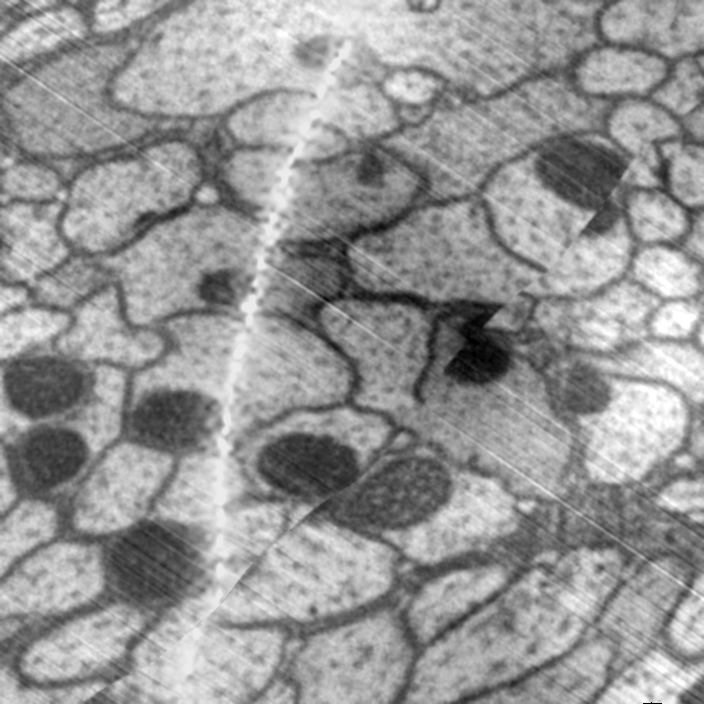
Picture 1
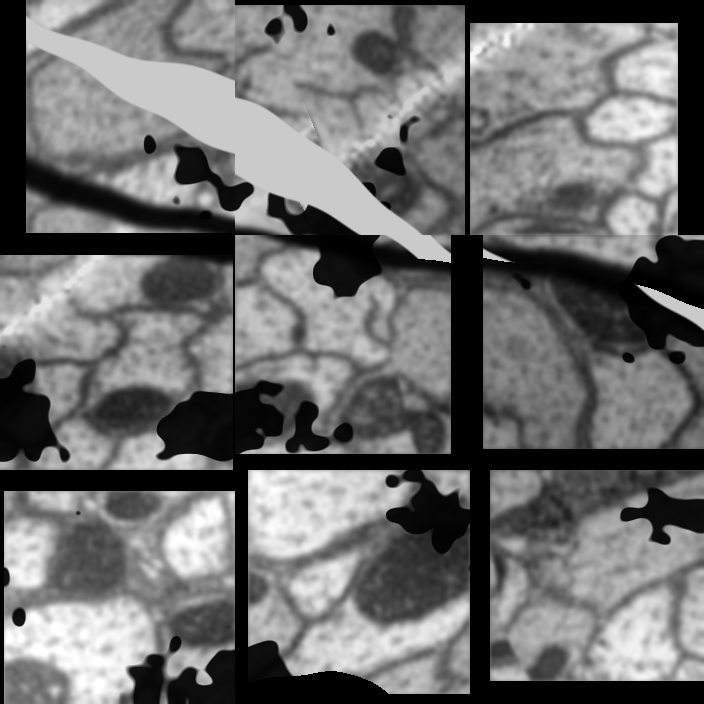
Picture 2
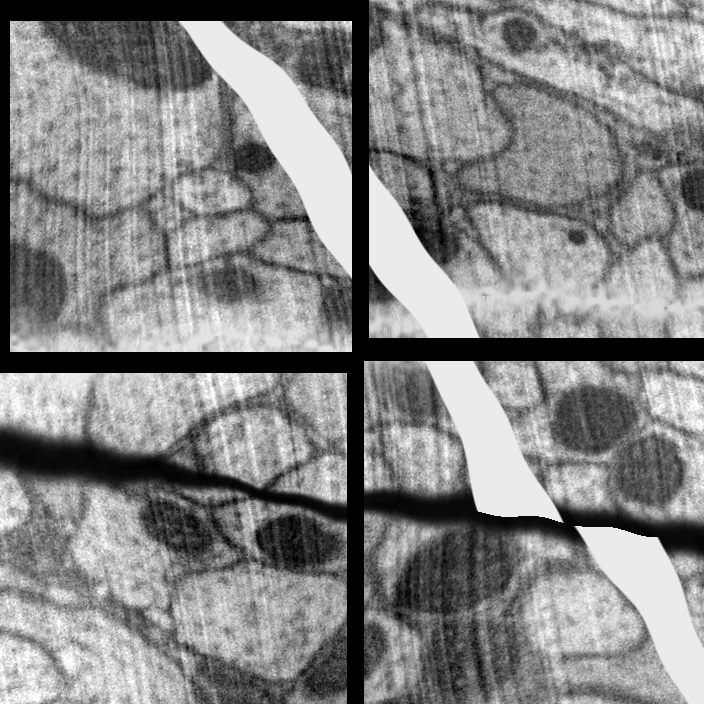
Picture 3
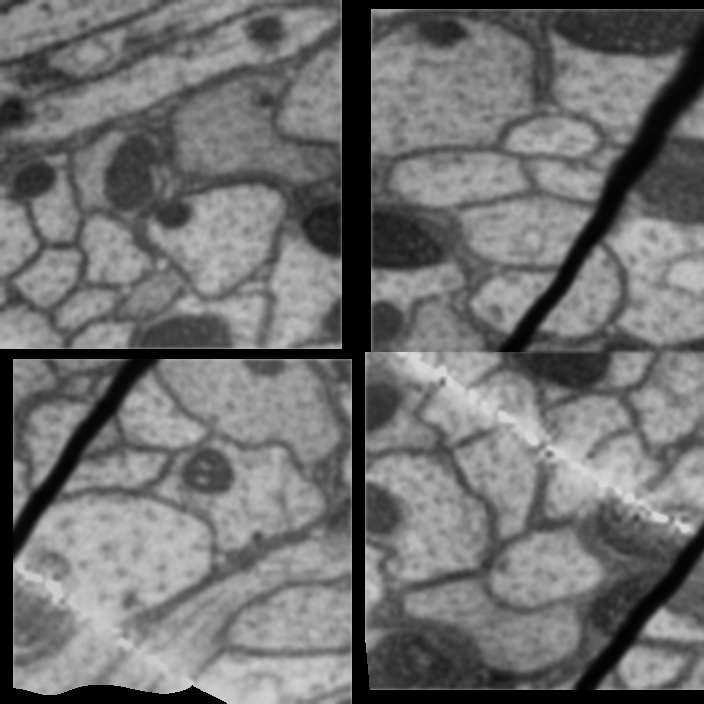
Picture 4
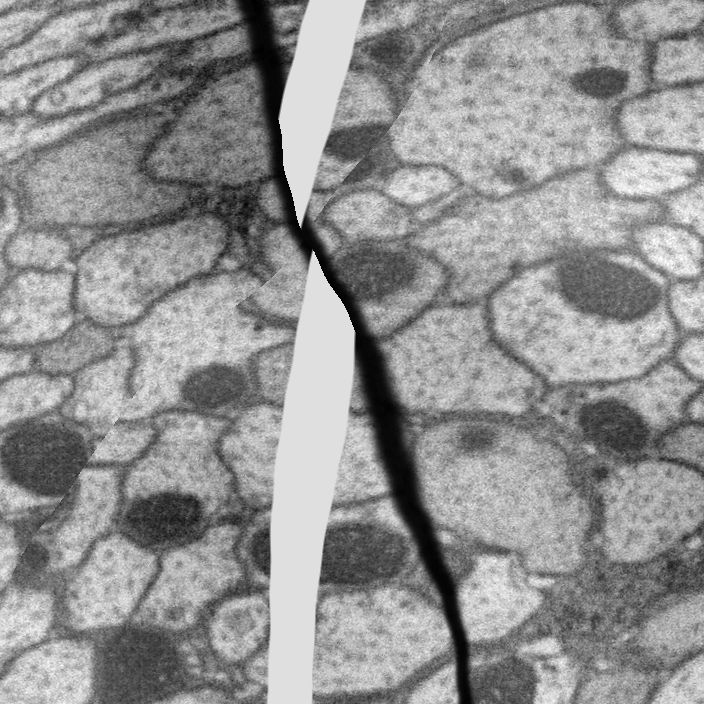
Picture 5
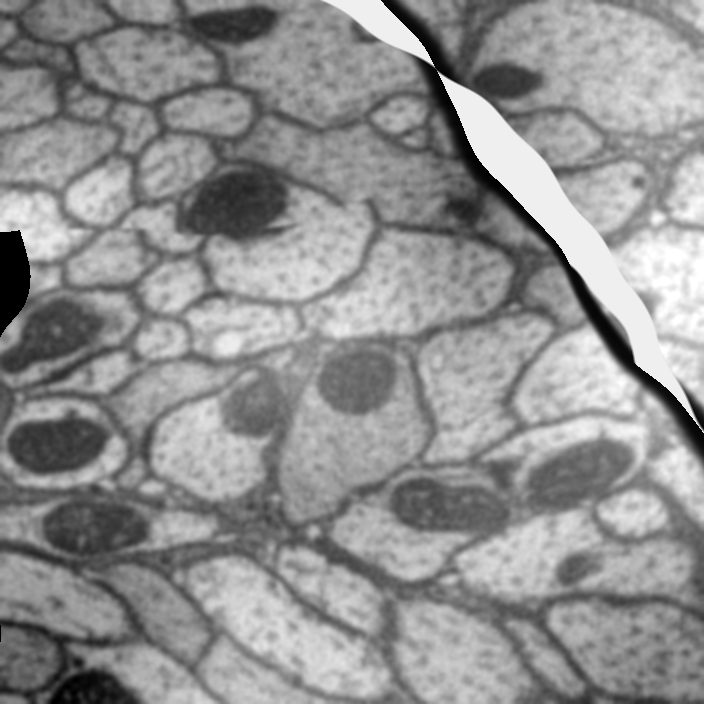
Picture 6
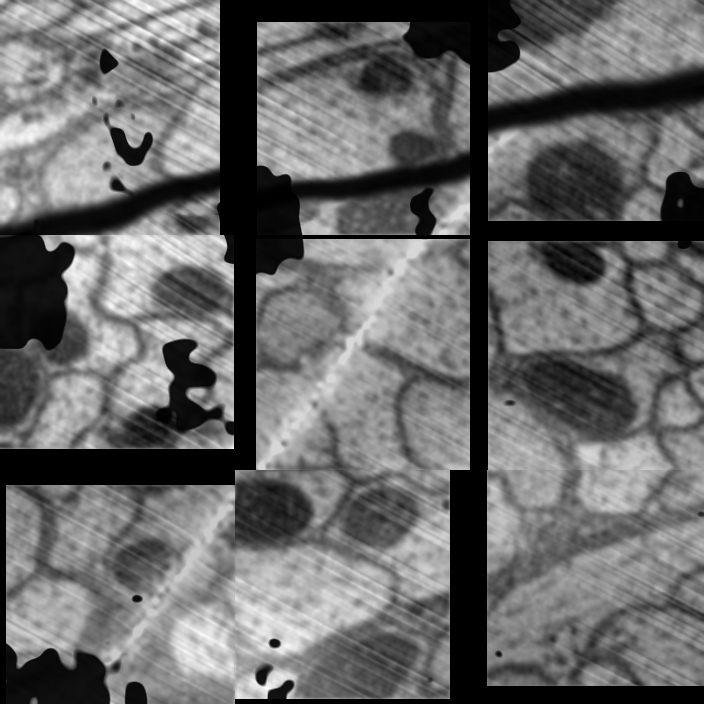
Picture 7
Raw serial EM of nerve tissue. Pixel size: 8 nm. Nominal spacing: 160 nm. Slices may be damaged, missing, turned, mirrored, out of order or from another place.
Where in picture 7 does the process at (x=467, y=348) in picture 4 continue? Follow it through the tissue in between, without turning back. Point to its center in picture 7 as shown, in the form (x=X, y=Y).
(x=296, y=321)

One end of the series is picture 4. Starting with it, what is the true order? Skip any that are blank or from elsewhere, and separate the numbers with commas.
4, 3, 7, 2, 5, 1, 6

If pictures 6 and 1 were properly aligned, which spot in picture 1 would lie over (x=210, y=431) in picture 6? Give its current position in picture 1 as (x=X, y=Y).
(x=619, y=410)

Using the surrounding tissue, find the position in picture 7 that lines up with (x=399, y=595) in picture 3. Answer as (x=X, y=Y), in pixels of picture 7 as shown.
(x=206, y=592)

